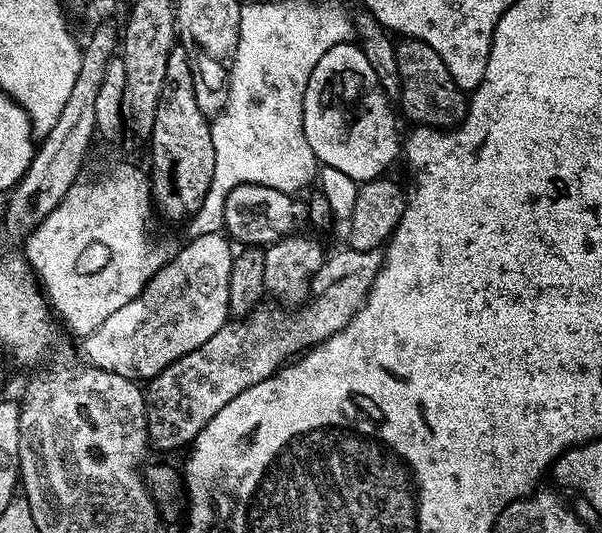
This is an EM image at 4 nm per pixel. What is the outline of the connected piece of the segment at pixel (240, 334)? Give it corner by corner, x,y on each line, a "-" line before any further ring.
344,247
333,255
324,259
322,266
311,279
309,289
310,300
302,307
303,312
285,316
281,312
273,312
267,306
261,306
244,318
228,321
221,330
213,334
204,345
197,350
190,351
166,367
145,388
147,400
147,432
150,443
161,450
173,450
181,446
186,447
195,440
197,434
208,424
209,419
216,416
222,406
228,405
242,390
255,386
264,381
281,368
284,362
308,347
315,347
323,340
327,340
334,333
339,332
351,321
357,310
367,300
368,290
372,288
377,274
383,265
383,248
373,250
353,250

